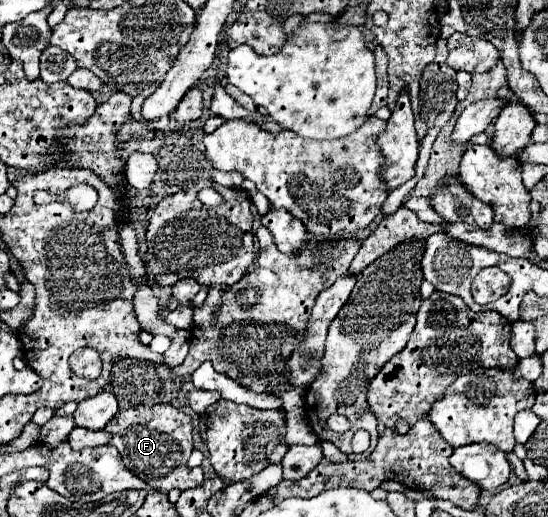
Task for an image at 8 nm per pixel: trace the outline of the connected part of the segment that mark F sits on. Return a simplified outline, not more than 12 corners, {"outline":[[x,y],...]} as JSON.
{"outline":[[132,406],[106,424],[126,468],[170,492],[188,476],[192,418]]}

